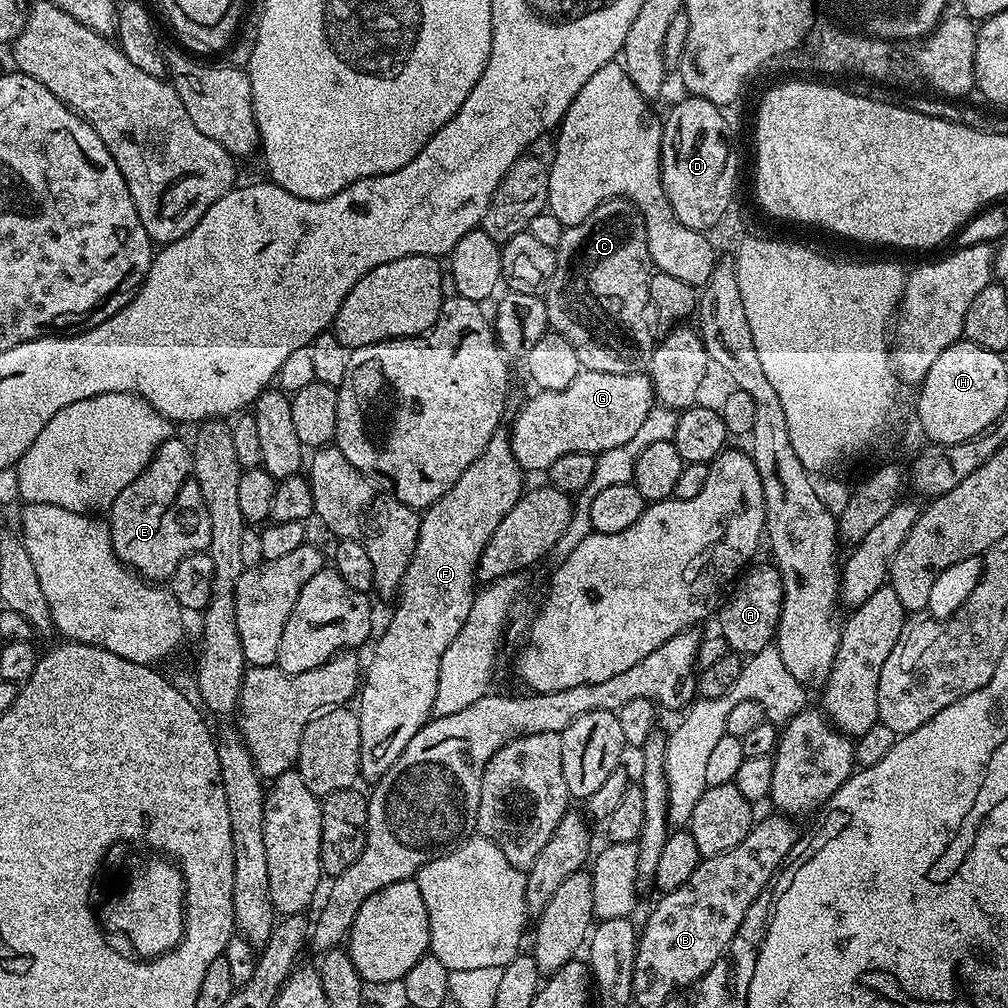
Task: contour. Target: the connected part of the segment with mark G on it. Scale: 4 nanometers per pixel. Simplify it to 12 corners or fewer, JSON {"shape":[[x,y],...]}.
{"shape":[[581,370],[510,427],[525,473],[634,438],[654,407],[644,372]]}

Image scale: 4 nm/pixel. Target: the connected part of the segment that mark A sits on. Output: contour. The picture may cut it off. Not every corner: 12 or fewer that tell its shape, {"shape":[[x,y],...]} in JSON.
{"shape":[[775,563],[749,567],[727,593],[719,635],[736,654],[776,639],[784,601]]}

